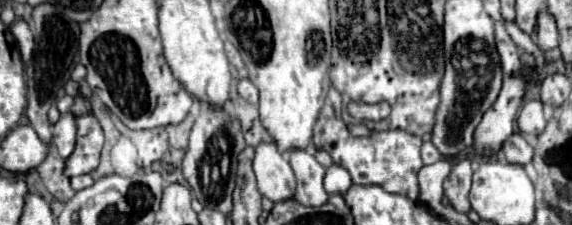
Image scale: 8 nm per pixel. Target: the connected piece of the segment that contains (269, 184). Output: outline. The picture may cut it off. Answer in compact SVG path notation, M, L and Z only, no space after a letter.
M261 143L255 147L253 171L263 197L271 199L273 203L293 199L297 185L295 175L287 157L277 151L275 143Z

